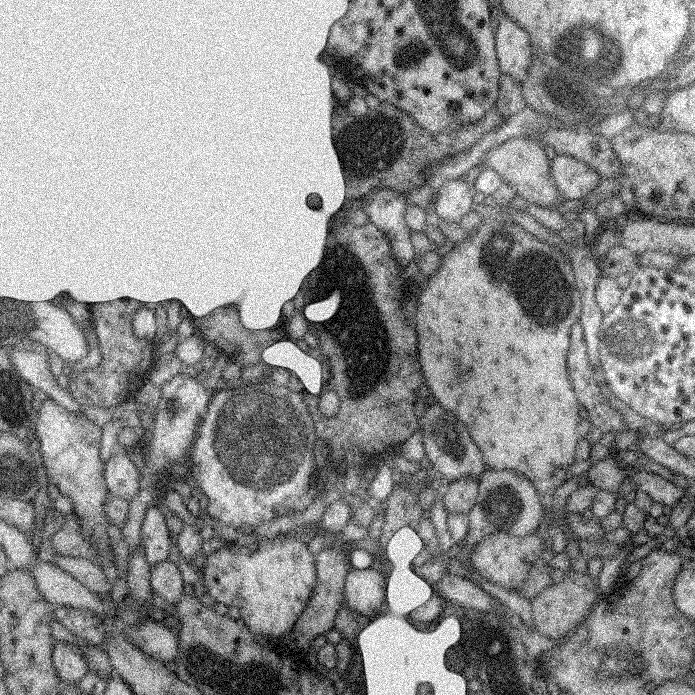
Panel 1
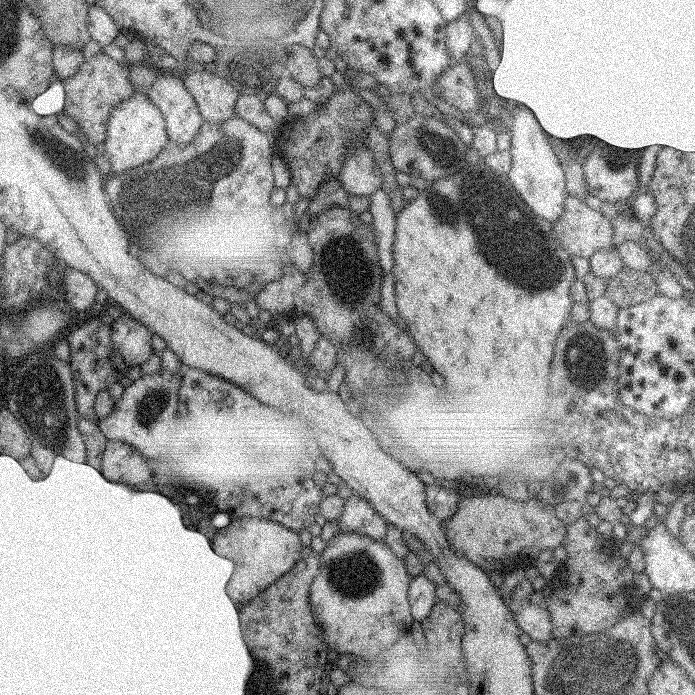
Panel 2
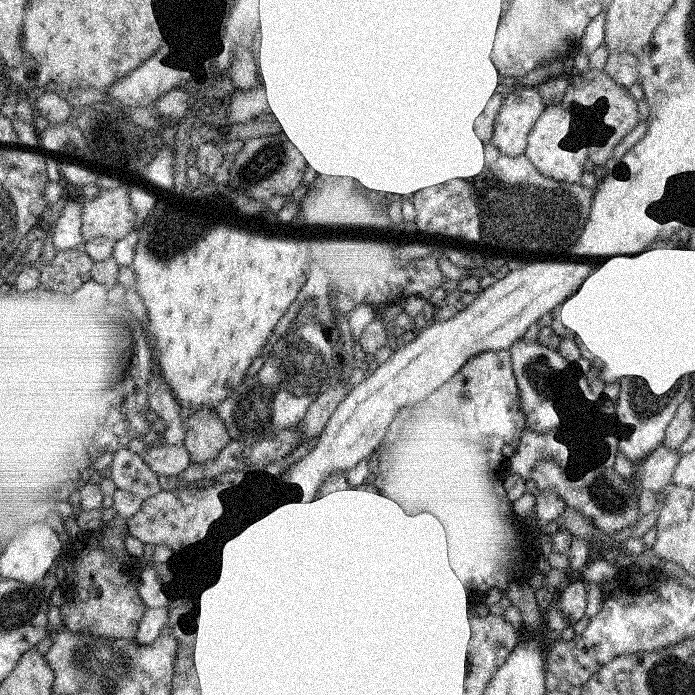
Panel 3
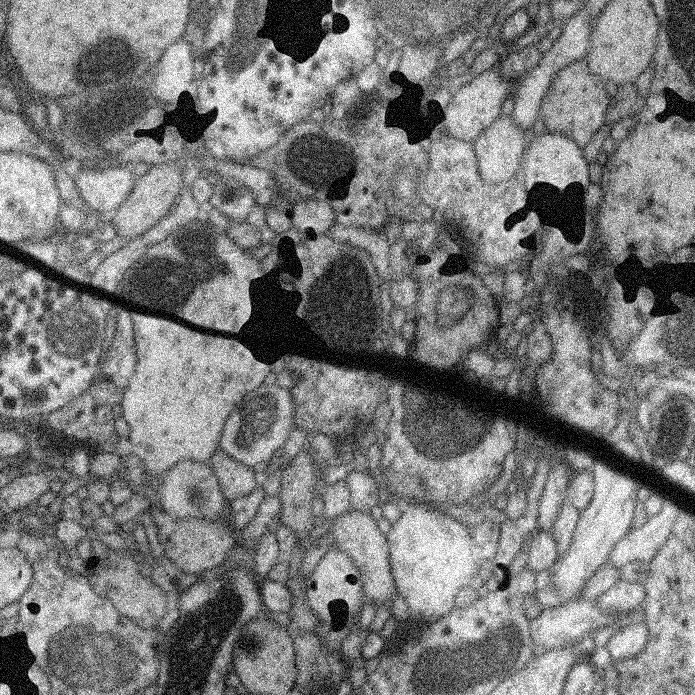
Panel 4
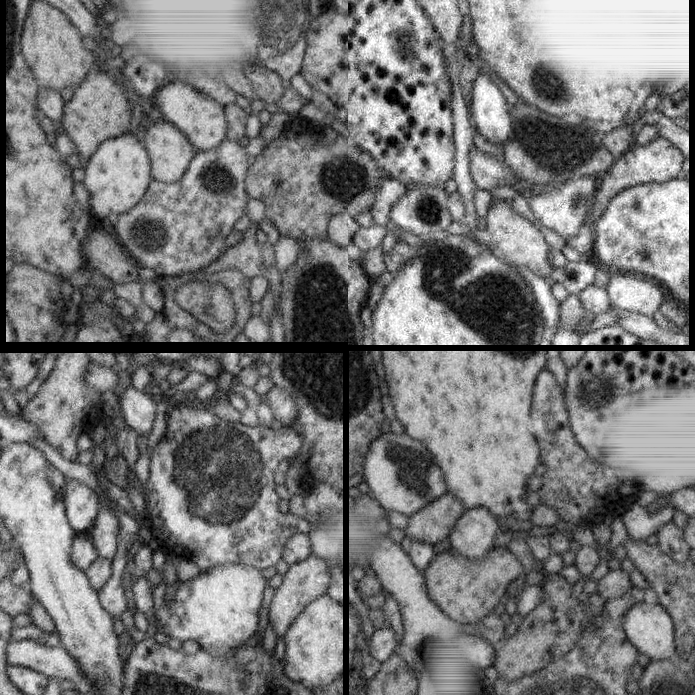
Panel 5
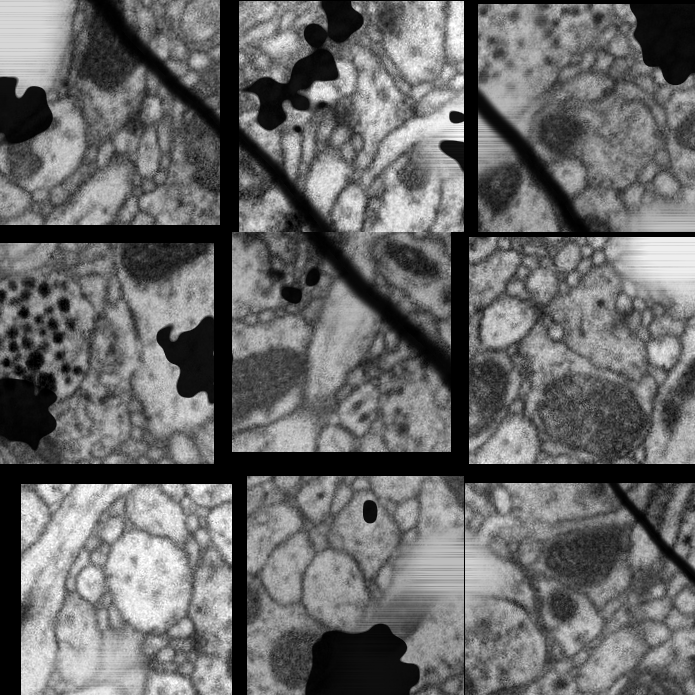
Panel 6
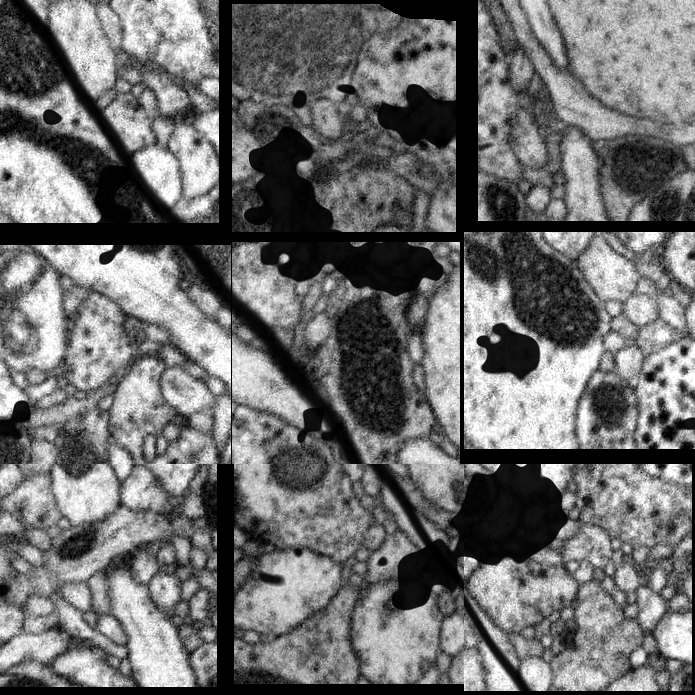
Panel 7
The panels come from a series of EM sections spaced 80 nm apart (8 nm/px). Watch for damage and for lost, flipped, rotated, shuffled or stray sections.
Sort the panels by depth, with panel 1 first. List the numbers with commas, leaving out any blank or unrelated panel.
1, 4, 5, 6, 7, 2, 3

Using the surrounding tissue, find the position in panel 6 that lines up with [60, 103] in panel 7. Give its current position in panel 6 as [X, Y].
[459, 521]

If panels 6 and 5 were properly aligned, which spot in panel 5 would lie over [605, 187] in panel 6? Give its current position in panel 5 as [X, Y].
[306, 235]

